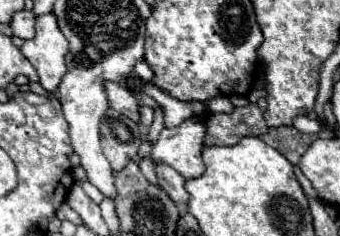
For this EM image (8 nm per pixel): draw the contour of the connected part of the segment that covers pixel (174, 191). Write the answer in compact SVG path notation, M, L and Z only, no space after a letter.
M156 163L156 175L158 175L160 187L170 195L170 199L174 203L188 201L188 193L184 191L184 177L176 169L172 169L170 165L164 165L164 163Z

